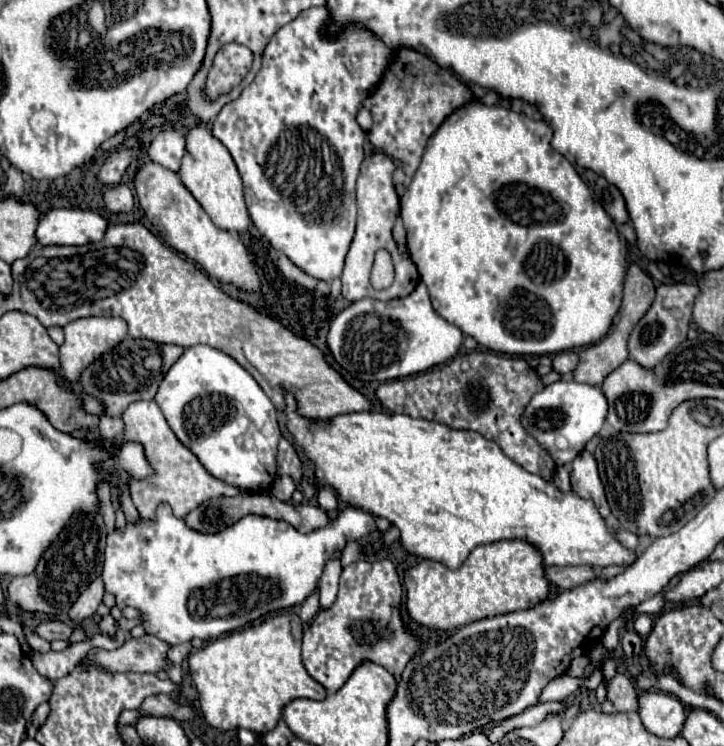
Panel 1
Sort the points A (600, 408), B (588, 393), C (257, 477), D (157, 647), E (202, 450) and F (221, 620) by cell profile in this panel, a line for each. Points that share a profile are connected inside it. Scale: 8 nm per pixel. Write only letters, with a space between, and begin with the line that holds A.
A B
C E
D
F

